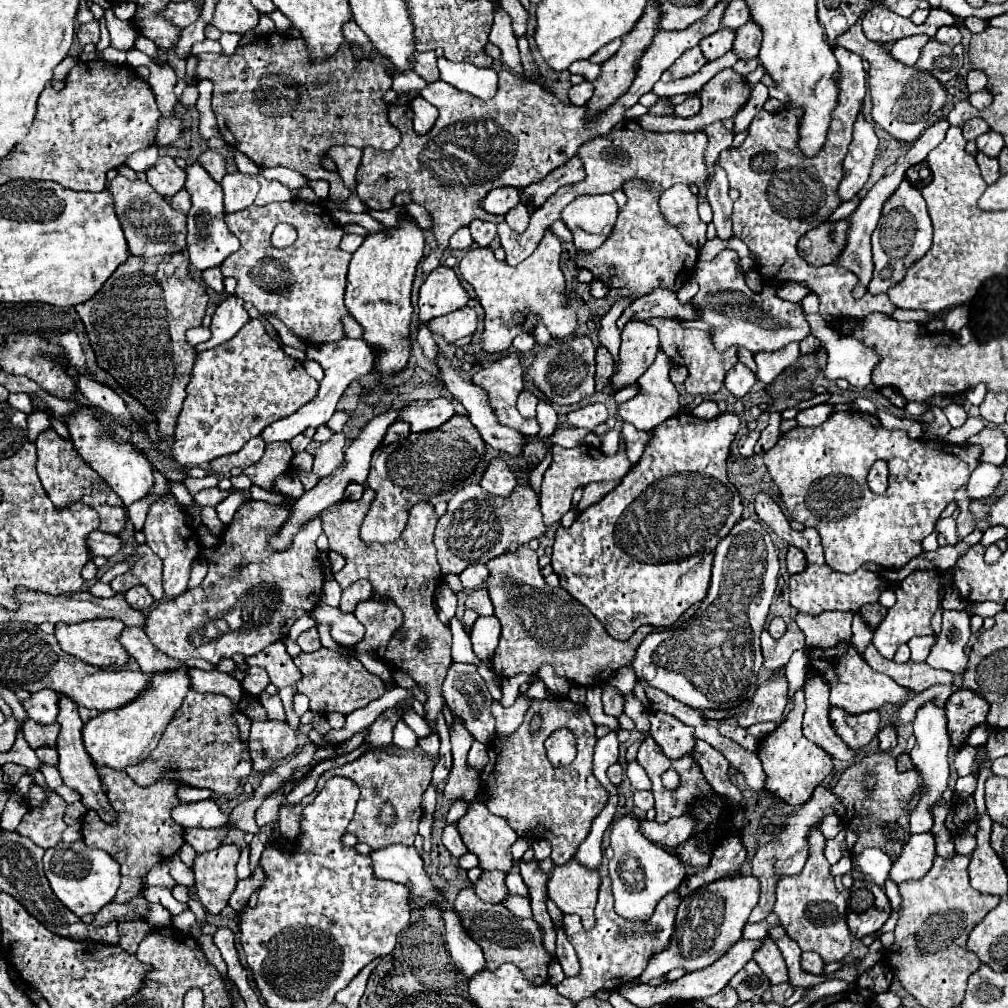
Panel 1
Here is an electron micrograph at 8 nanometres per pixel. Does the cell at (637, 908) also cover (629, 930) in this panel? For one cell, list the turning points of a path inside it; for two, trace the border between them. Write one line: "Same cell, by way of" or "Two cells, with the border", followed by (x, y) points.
Two cells, with the border (613, 895), (615, 911), (622, 918), (629, 921), (649, 920), (650, 916), (655, 912), (657, 903), (660, 903), (661, 899), (663, 899)

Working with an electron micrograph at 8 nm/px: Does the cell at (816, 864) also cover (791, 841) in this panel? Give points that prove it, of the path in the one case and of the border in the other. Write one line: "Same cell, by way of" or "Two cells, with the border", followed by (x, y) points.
Two cells, with the border (773, 912), (776, 903), (778, 880), (784, 878), (784, 876), (801, 874), (809, 858), (808, 836), (810, 830), (819, 828)

